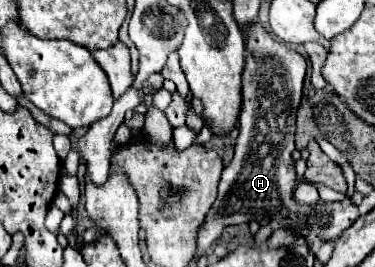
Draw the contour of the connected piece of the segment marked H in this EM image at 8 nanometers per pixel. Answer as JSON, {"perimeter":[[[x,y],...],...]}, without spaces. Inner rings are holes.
{"perimeter":[[[257,20],[241,26],[241,30],[245,34],[247,50],[239,138],[235,144],[235,156],[223,170],[217,200],[209,210],[205,224],[199,228],[197,248],[209,250],[225,226],[251,220],[273,220],[281,228],[289,228],[295,236],[303,236],[311,248],[321,242],[337,240],[341,232],[359,218],[359,208],[355,204],[351,204],[347,198],[341,202],[317,204],[299,204],[293,200],[297,174],[291,152],[295,150],[295,116],[301,102],[305,58],[277,42]]]}

